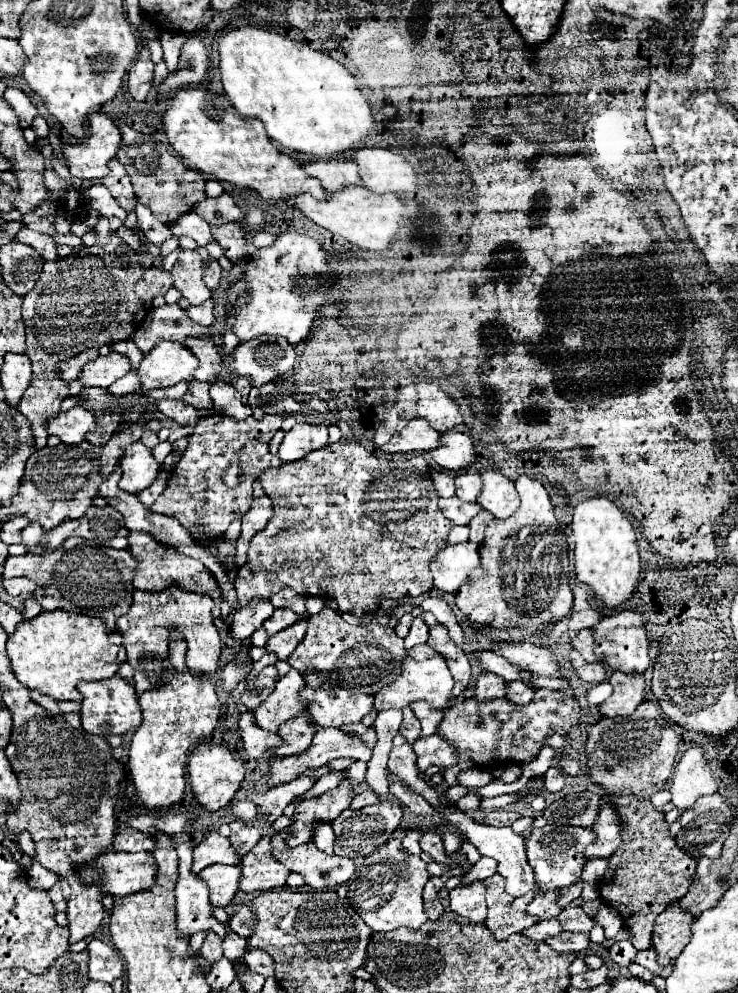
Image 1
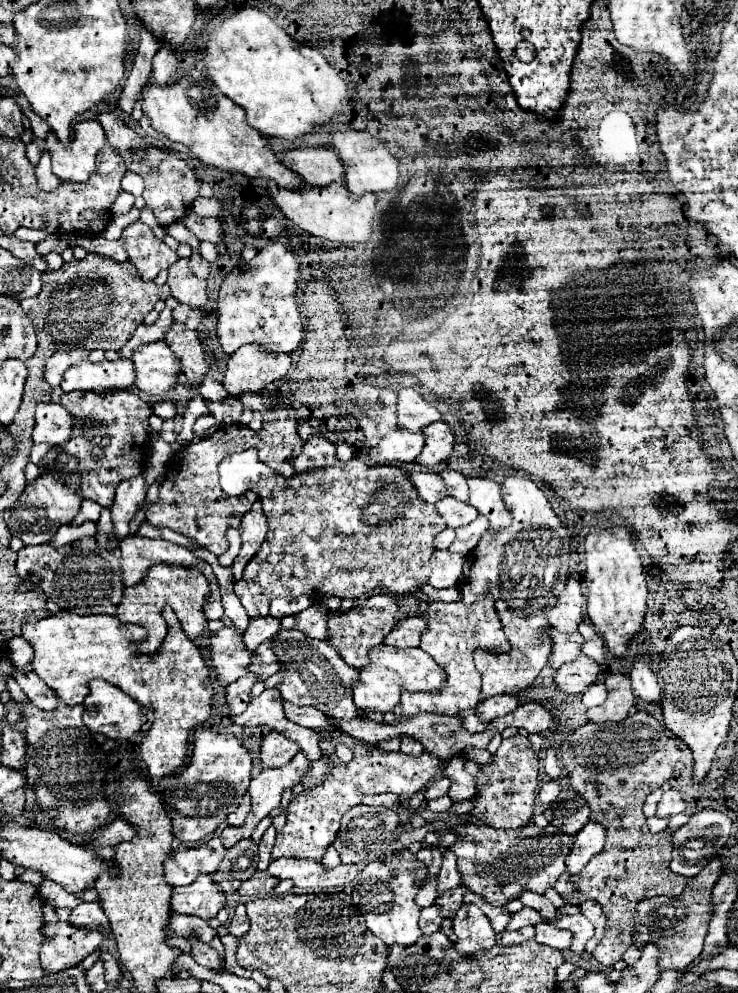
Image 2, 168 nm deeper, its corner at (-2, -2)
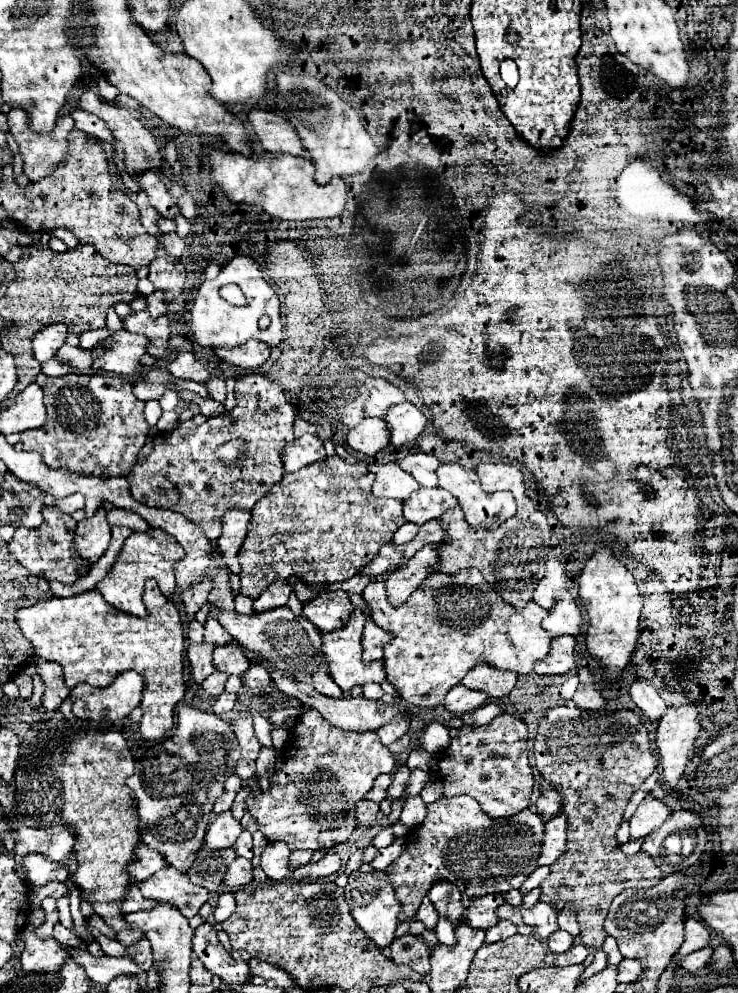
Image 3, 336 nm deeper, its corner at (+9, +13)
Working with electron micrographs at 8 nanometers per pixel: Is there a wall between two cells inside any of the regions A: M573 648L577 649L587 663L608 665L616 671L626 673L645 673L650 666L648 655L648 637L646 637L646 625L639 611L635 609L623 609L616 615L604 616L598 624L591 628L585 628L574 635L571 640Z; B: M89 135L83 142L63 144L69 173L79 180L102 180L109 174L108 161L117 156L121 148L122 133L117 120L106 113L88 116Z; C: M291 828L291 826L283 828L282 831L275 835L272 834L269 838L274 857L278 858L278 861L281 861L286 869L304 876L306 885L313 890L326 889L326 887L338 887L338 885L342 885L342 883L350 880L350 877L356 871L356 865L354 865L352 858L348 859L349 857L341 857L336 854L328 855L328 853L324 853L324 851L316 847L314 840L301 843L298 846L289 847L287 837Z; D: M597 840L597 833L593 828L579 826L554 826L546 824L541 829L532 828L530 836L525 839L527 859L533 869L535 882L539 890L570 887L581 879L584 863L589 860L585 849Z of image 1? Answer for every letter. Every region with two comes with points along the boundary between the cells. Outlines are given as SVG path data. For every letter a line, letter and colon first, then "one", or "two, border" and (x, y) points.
A: two, border (591, 628), (593, 637), (596, 640), (596, 646), (593, 649), (603, 661)
B: one
C: one
D: one

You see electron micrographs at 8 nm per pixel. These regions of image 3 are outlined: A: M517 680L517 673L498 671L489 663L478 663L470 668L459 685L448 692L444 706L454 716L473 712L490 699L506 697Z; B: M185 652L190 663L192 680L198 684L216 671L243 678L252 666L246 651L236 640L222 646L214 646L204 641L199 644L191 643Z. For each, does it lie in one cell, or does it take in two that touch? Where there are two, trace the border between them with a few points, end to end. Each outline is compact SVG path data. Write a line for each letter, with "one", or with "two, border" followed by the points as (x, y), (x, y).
A: two, border (460, 684), (462, 683), (472, 689), (481, 690), (490, 698)
B: two, border (216, 646), (212, 651), (212, 664), (217, 670)

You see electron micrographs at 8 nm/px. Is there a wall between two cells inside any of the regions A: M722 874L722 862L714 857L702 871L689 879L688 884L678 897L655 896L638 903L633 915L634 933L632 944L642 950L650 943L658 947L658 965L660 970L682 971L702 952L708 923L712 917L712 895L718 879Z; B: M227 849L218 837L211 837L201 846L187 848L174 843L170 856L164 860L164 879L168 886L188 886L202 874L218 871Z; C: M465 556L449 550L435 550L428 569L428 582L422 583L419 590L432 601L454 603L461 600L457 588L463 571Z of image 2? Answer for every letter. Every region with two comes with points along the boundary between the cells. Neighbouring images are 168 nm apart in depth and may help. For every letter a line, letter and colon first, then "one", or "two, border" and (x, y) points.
A: one
B: one
C: two, border (426, 582), (434, 588), (447, 588), (449, 586), (456, 588)

